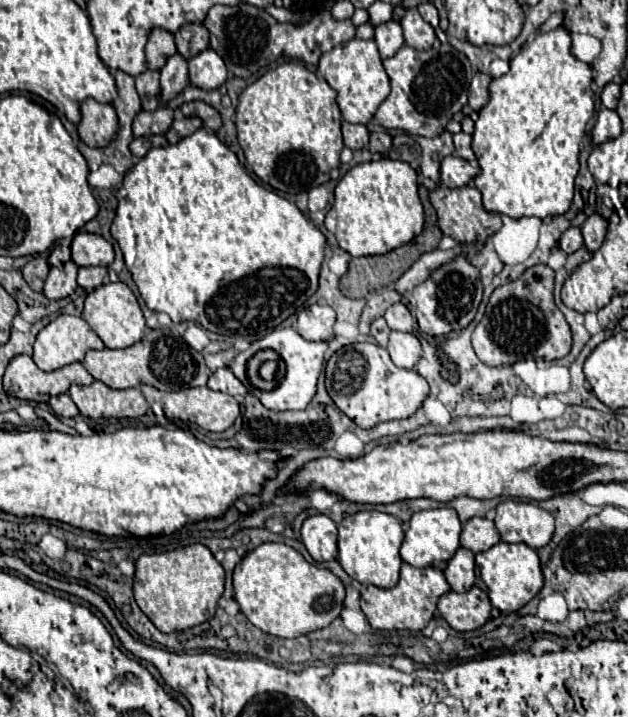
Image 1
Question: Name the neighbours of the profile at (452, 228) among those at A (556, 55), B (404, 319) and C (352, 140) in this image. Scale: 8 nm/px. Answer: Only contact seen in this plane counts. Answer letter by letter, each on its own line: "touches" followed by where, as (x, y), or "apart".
A: touches (481, 201)
B: apart
C: apart

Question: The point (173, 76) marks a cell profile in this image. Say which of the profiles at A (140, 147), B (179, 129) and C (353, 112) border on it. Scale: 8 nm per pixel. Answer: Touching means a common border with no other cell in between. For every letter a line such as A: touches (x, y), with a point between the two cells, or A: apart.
A: apart
B: apart
C: apart

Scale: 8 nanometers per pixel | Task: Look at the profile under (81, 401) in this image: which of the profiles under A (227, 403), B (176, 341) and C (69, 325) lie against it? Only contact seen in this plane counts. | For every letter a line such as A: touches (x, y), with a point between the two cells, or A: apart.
A: touches (145, 399)
B: touches (115, 388)
C: apart

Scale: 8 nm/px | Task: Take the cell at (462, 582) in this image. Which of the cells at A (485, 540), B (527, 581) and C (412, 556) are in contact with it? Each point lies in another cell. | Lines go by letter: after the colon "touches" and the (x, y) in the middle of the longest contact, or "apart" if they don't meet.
A: touches (468, 548)
B: touches (476, 567)
C: touches (451, 557)

